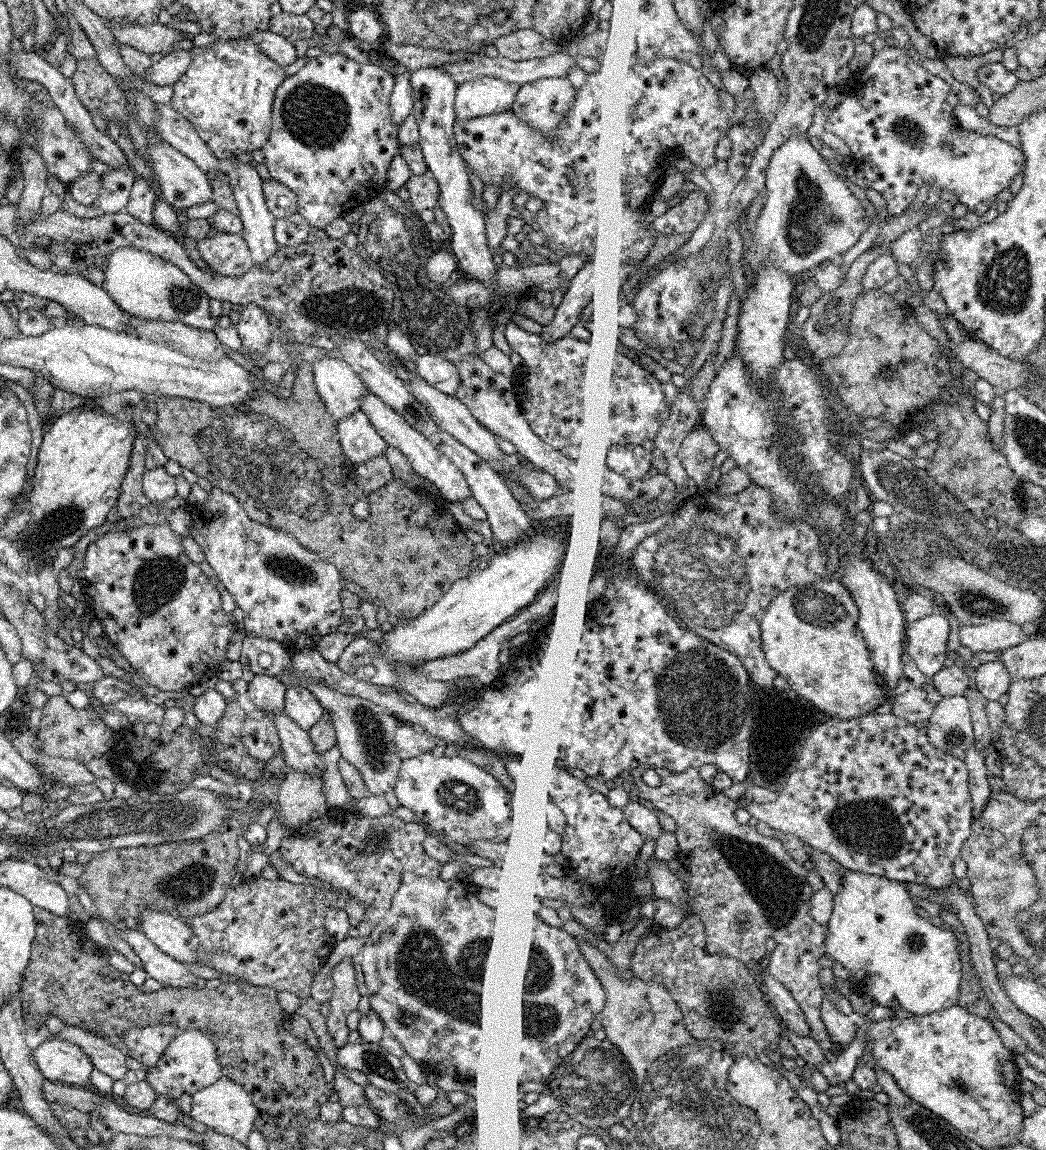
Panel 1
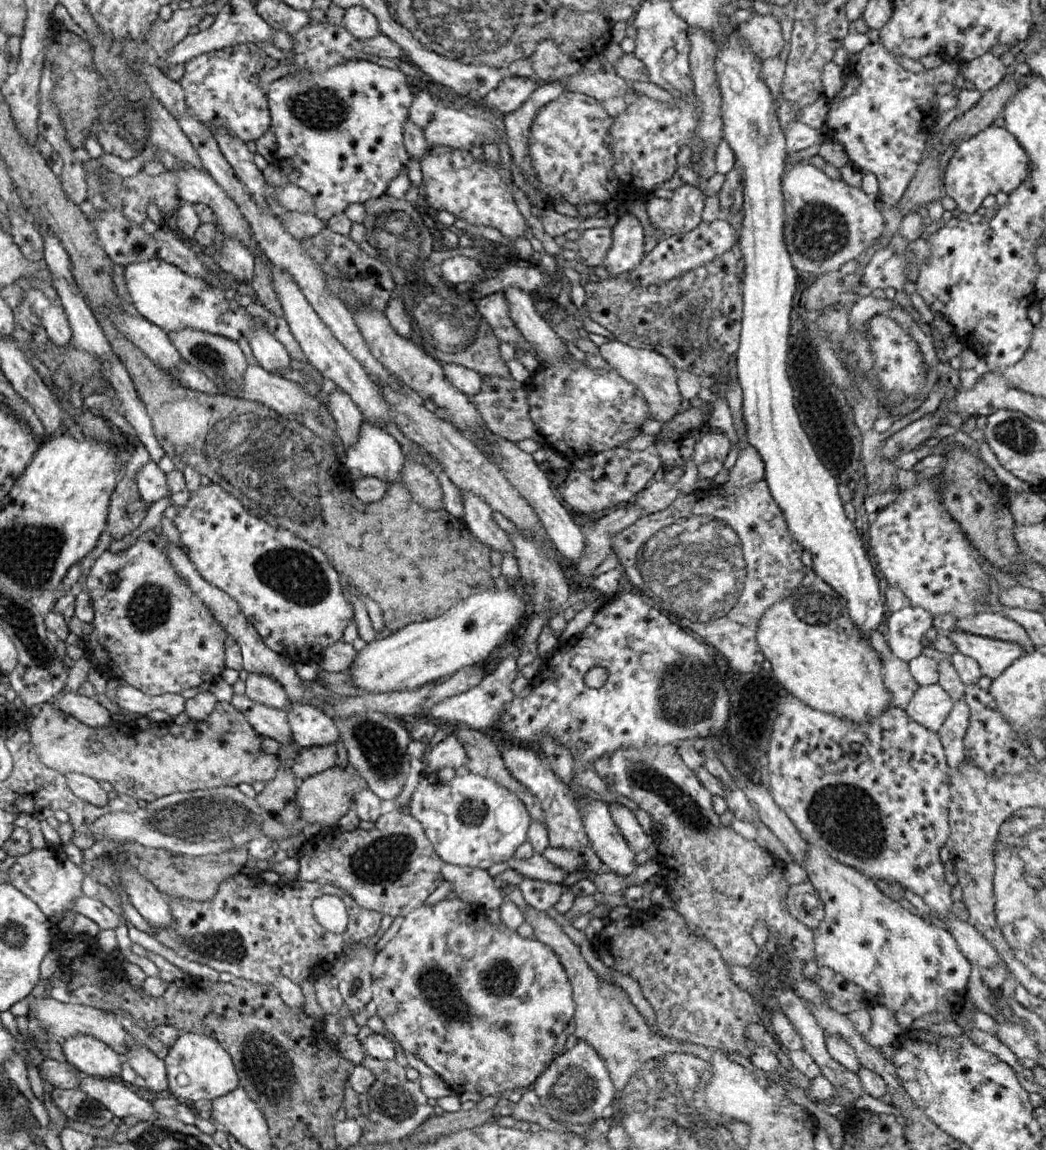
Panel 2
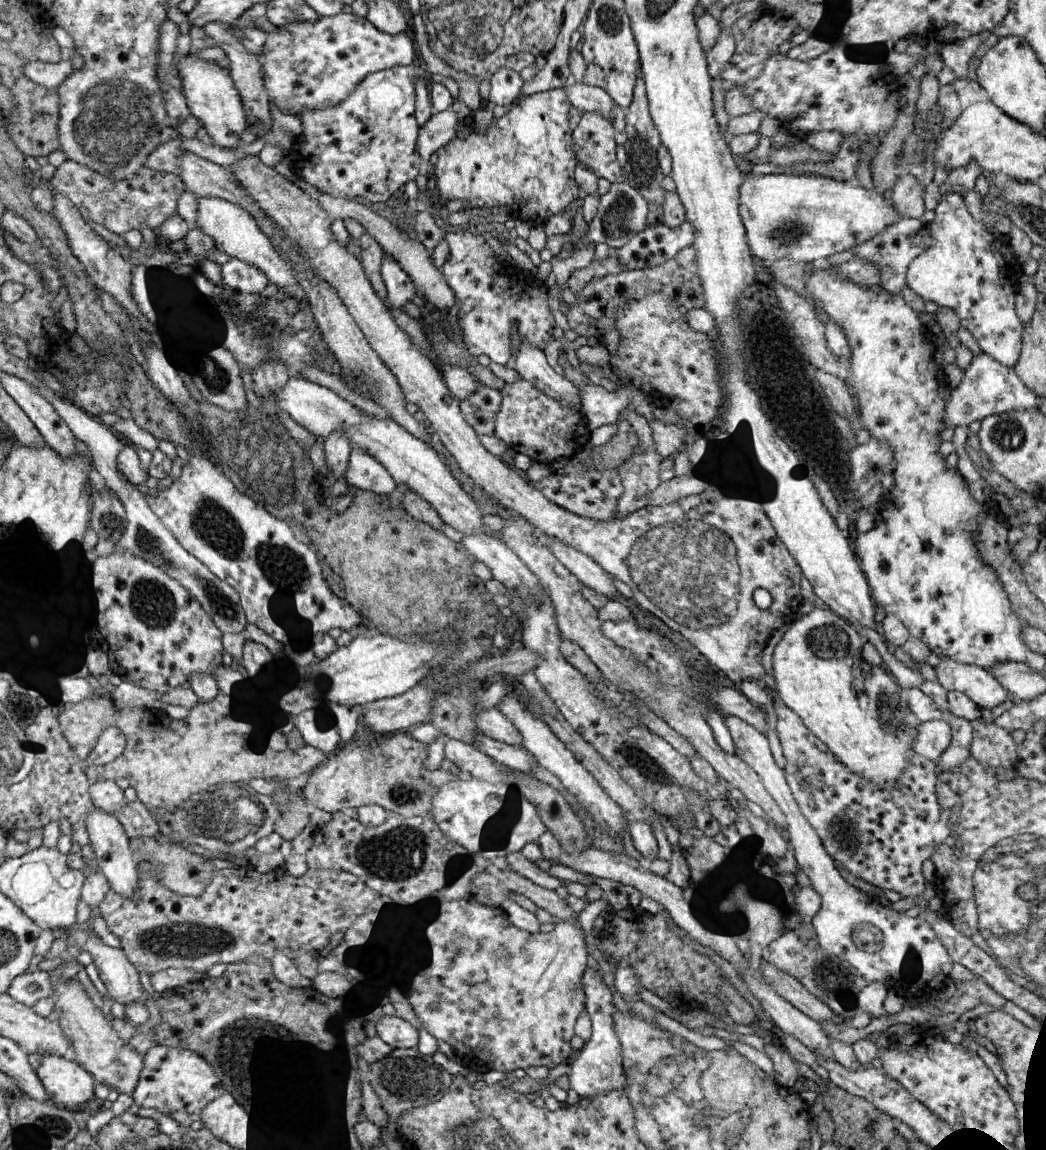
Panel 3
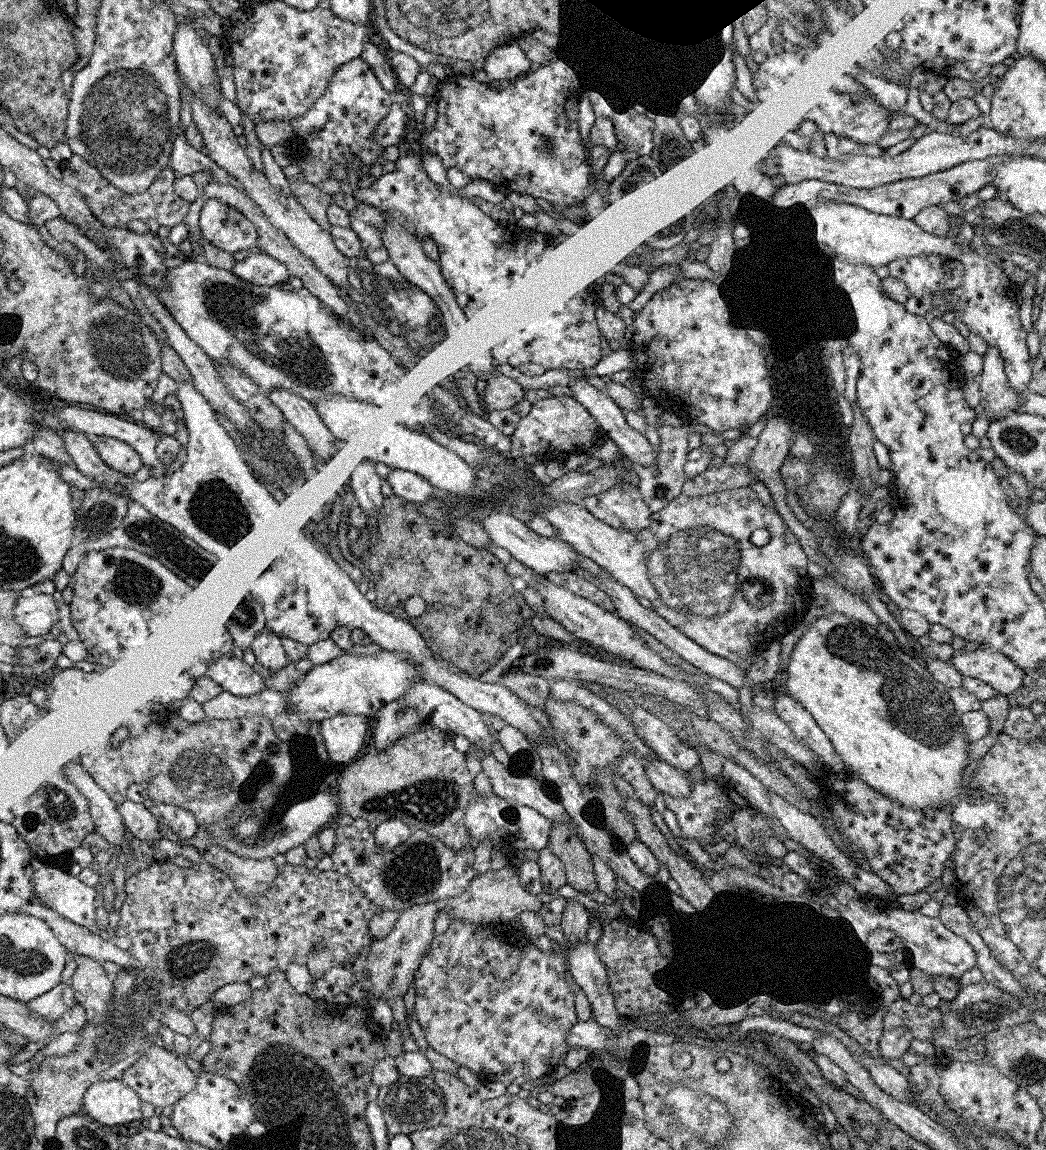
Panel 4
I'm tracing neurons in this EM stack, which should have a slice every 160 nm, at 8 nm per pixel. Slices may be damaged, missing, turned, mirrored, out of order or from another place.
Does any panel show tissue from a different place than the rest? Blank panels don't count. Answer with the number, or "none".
none

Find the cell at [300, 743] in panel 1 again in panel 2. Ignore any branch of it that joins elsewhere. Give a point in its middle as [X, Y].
[270, 723]

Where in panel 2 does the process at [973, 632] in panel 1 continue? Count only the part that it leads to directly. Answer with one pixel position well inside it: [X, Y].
[991, 625]

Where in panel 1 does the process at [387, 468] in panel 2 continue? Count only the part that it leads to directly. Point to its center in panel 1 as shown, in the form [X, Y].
[359, 441]

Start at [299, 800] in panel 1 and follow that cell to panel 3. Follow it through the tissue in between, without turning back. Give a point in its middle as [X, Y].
[388, 774]

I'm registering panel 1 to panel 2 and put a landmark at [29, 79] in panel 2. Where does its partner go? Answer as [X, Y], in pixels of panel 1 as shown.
[35, 93]

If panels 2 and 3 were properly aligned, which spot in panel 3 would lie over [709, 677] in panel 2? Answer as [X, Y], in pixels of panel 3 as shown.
[718, 692]

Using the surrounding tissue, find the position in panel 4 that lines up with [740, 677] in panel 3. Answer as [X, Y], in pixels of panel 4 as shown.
[744, 682]

